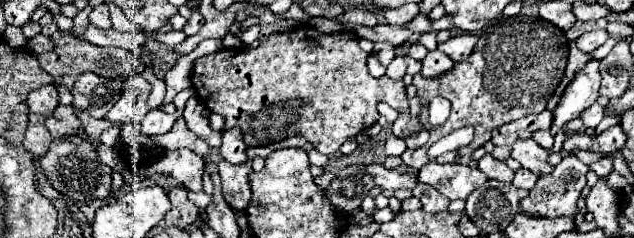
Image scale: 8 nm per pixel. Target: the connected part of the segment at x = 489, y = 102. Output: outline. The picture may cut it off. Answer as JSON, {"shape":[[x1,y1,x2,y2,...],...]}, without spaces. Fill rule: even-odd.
{"shape":[[513,16,493,22,479,36,475,50,467,60,455,64,449,72,435,78,425,78,423,74,413,76,413,86,417,88,417,96,423,106,427,106,433,96,443,96,453,104,453,110,443,126,429,130,431,140,427,142,427,146,401,154,403,164,421,170,423,166,427,166,427,148,435,140,447,136,461,126,473,126,475,138,469,146,435,158,435,162,439,164,469,164,471,150,483,146,491,138,493,128,545,110,549,96,563,80,567,56,569,40,565,38,565,32,557,26,551,26,551,22,529,16]]}

